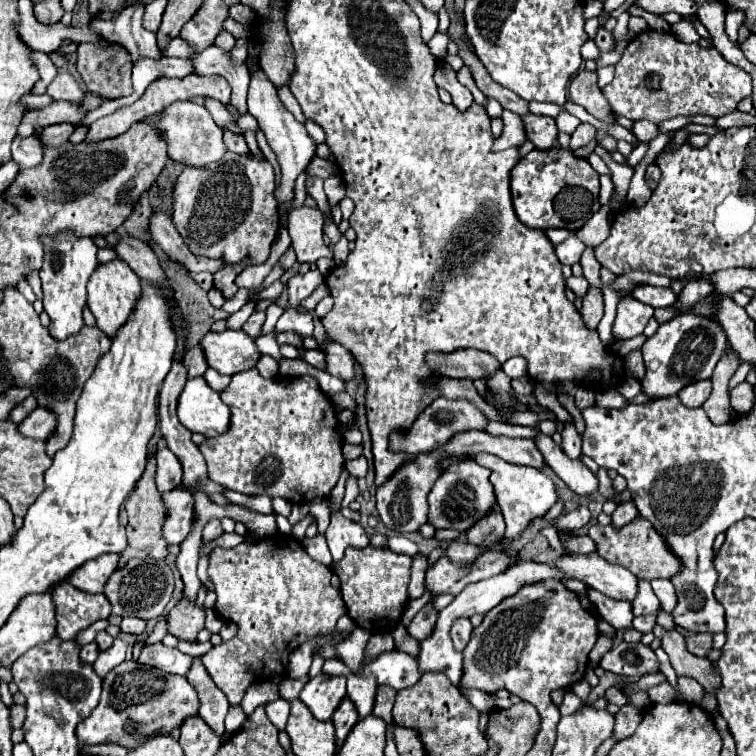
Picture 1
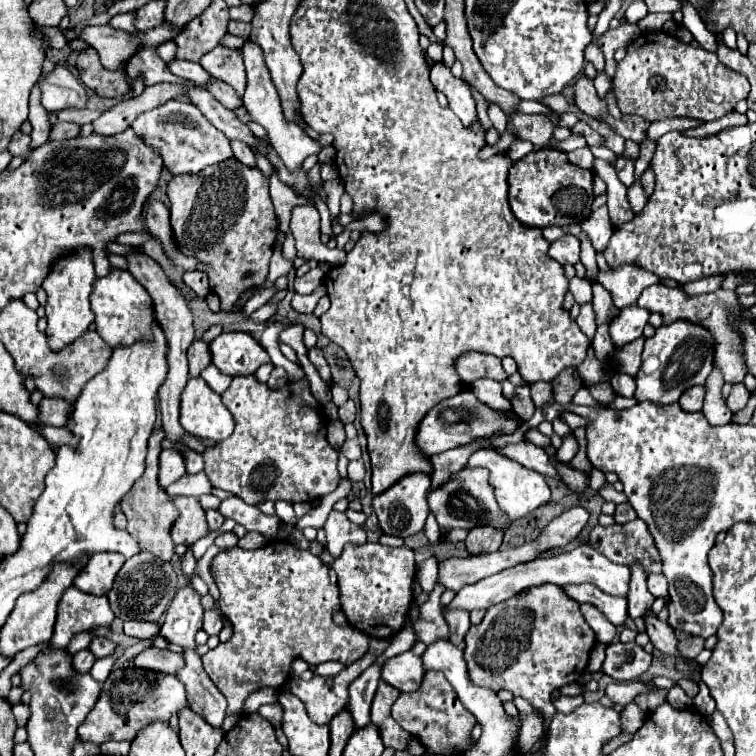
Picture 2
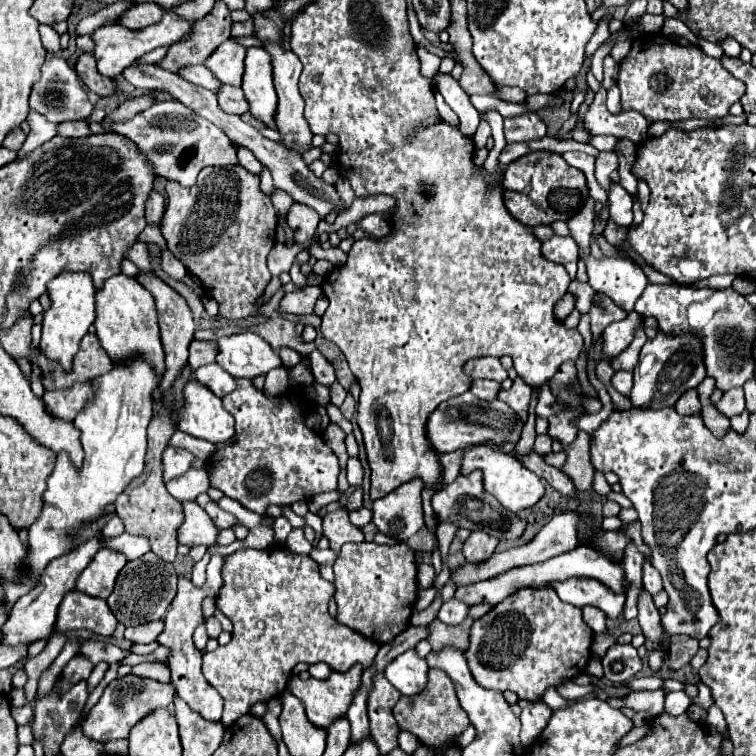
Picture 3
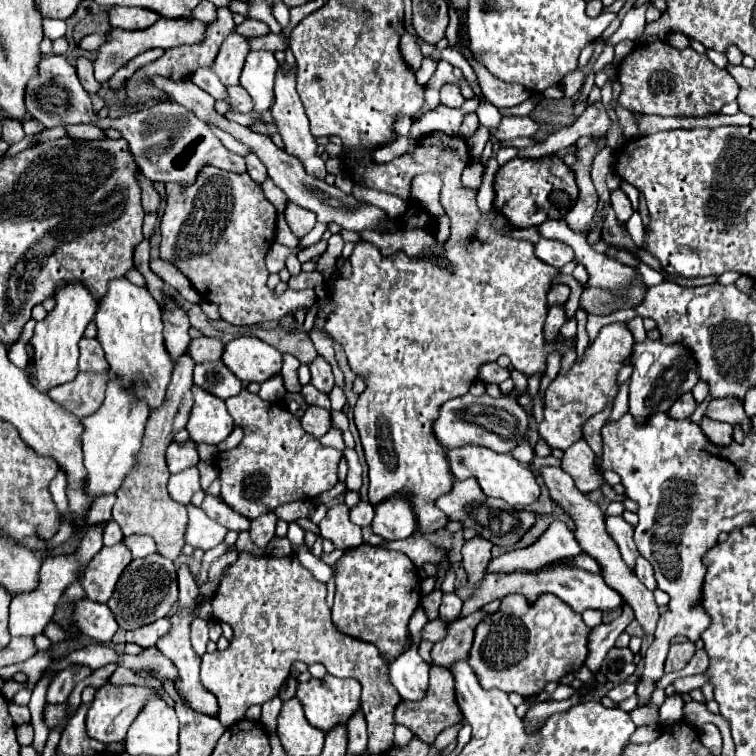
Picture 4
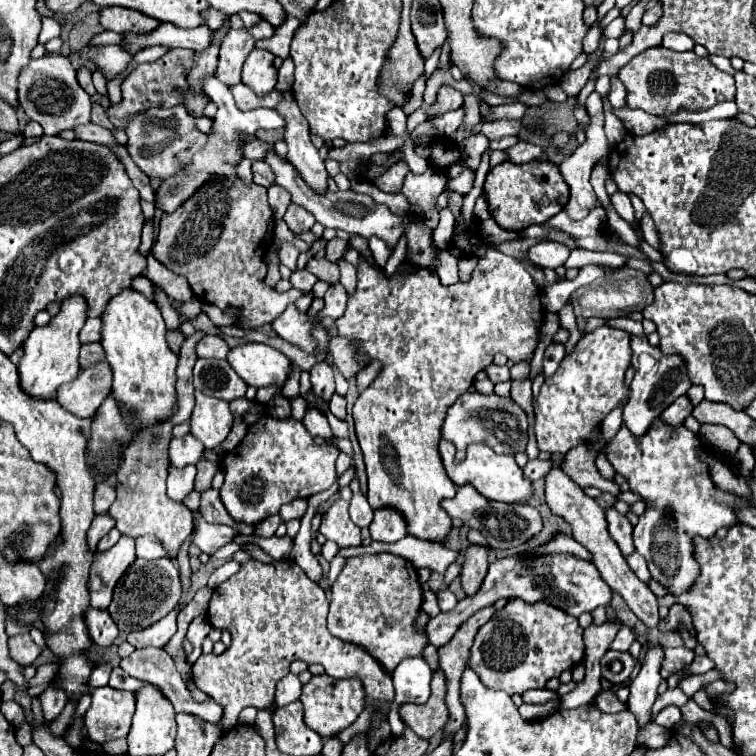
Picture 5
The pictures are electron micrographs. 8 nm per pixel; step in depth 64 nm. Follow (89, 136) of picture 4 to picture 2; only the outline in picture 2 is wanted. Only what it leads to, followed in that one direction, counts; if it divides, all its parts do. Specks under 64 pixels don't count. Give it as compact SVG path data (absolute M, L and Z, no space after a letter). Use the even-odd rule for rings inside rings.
M58 122L52 126L50 140L66 140L66 138L76 138L80 134L80 126L74 122Z

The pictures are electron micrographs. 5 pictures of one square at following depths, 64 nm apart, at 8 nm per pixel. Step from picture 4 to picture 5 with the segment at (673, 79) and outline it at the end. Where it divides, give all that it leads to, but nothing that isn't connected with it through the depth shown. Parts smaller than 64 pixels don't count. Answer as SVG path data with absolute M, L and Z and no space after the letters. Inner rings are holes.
M662 46L648 48L636 54L620 72L618 78L628 90L626 106L640 108L654 116L668 116L676 110L708 110L718 102L734 100L734 78L718 70L710 60L698 58L694 52L676 52Z

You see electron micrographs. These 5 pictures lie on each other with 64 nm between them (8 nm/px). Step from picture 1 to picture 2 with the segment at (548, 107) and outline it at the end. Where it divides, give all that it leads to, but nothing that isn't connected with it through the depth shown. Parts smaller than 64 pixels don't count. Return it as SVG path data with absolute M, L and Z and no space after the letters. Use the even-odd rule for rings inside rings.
M521 100L518 106L516 107L516 112L524 113L524 114L548 114L548 112L552 112L550 108L544 106L538 101L528 101Z

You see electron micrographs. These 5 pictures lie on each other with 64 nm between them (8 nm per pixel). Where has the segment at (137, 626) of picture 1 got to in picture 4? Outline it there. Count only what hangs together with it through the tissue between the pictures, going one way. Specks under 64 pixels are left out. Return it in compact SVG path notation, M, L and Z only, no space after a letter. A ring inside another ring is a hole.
M160 618L144 628L126 632L126 642L134 642L142 648L150 648L150 646L156 646L156 642L168 632L170 632L170 618Z

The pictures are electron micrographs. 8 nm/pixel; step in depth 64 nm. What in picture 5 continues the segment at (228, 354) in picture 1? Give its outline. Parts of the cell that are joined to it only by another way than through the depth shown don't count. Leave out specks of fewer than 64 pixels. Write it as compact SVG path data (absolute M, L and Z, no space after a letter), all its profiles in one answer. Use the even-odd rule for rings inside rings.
M242 344L230 350L228 362L236 374L254 388L282 388L290 376L292 362L276 348L266 344Z

